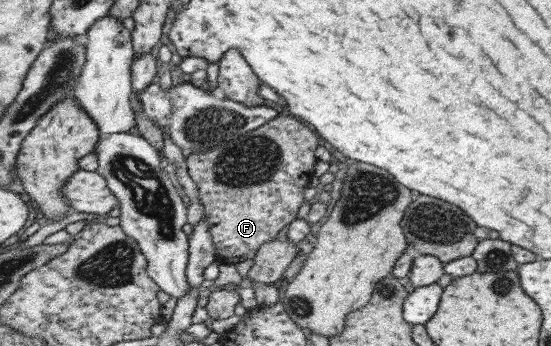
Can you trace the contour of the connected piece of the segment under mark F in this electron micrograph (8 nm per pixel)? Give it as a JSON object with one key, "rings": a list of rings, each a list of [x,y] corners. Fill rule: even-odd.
{"rings":[[[277,115],[262,126],[247,132],[233,141],[203,153],[191,153],[184,158],[187,173],[197,187],[199,201],[206,216],[206,227],[215,247],[219,262],[235,265],[253,259],[256,250],[272,240],[278,230],[295,219],[295,213],[303,203],[303,192],[311,178],[315,148],[322,141],[304,122],[291,115]]]}

